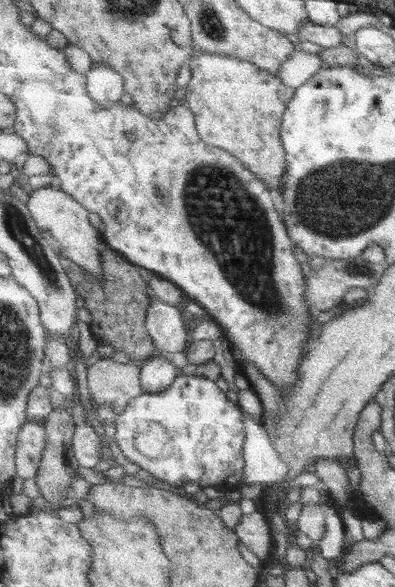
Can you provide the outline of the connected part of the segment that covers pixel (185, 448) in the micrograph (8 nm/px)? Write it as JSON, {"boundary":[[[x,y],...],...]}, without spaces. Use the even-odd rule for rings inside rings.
{"boundary":[[[181,374],[177,379],[176,382],[164,392],[154,392],[154,393],[144,393],[142,396],[138,398],[134,398],[132,402],[128,405],[128,408],[122,412],[122,414],[117,414],[115,417],[115,427],[116,433],[114,434],[113,438],[118,446],[122,449],[125,456],[133,463],[137,464],[144,470],[147,470],[157,479],[162,480],[165,484],[169,484],[169,486],[175,487],[175,489],[182,489],[184,484],[196,483],[199,484],[202,488],[204,487],[214,487],[223,490],[230,490],[235,491],[242,489],[244,486],[244,473],[247,467],[247,452],[245,449],[246,441],[247,441],[247,422],[245,421],[245,413],[241,409],[241,406],[236,403],[232,402],[230,398],[228,398],[228,394],[216,384],[215,380],[211,378],[206,378],[204,376],[194,376],[192,374]],[[140,418],[148,418],[148,420],[152,420],[152,422],[160,422],[160,424],[164,424],[164,428],[168,430],[168,434],[172,436],[172,442],[168,444],[168,448],[172,446],[172,452],[168,452],[168,456],[160,456],[160,458],[140,458],[140,448],[138,448],[138,434],[140,434]]]}

